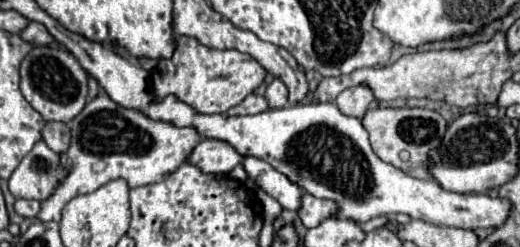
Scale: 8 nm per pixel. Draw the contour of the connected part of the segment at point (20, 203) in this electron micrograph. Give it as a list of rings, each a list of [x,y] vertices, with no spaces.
[[[18,199],[16,201],[16,213],[28,219],[36,219],[38,211],[40,211],[40,201],[32,201],[32,199]]]

